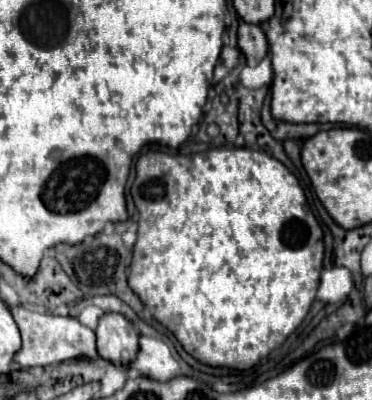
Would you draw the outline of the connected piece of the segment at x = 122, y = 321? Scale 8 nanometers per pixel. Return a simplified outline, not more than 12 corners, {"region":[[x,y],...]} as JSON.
{"region":[[104,313],[96,327],[98,355],[128,365],[138,333],[120,313]]}

